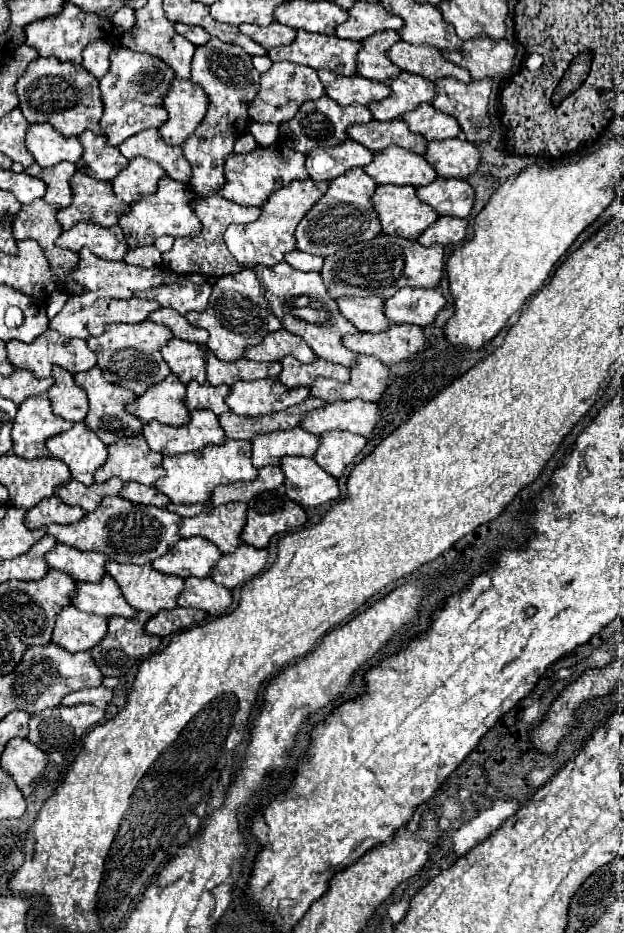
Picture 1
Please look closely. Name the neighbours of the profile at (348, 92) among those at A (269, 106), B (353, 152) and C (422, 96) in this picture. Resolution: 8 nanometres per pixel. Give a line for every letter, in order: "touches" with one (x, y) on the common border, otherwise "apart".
A: touches (321, 82)
B: apart
C: touches (383, 99)

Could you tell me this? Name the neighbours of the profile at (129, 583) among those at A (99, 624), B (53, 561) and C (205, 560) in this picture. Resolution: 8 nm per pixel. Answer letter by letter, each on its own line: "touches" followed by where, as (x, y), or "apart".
A: apart
B: touches (105, 568)
C: touches (165, 573)

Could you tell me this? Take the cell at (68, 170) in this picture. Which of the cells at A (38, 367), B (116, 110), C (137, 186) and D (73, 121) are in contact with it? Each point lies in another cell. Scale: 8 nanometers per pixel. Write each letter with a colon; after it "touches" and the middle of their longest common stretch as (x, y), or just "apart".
A: apart
B: apart
C: apart
D: apart

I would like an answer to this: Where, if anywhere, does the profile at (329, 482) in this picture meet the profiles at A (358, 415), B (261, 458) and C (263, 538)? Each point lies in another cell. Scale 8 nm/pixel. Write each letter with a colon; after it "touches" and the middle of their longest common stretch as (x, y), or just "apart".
A: apart
B: touches (294, 455)
C: touches (293, 500)

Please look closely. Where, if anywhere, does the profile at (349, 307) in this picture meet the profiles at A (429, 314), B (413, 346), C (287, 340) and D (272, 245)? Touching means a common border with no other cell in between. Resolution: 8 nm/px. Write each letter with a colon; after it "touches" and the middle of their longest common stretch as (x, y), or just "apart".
A: touches (385, 314)
B: touches (378, 331)
C: apart
D: apart

